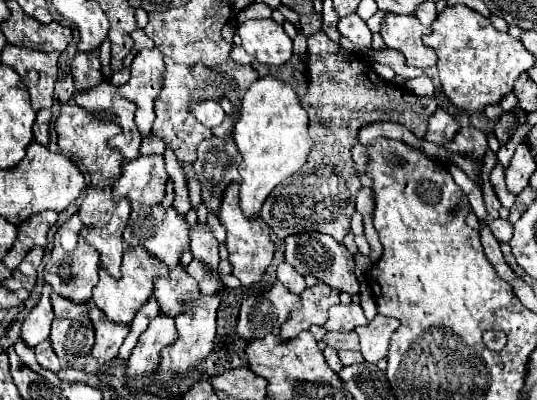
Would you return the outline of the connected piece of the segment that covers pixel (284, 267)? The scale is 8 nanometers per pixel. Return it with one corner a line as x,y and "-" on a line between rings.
280,264
278,266
278,280
290,290
290,292
294,292
294,294
302,294
304,290
306,290
306,282
304,282
304,276
302,274
298,274
290,264

